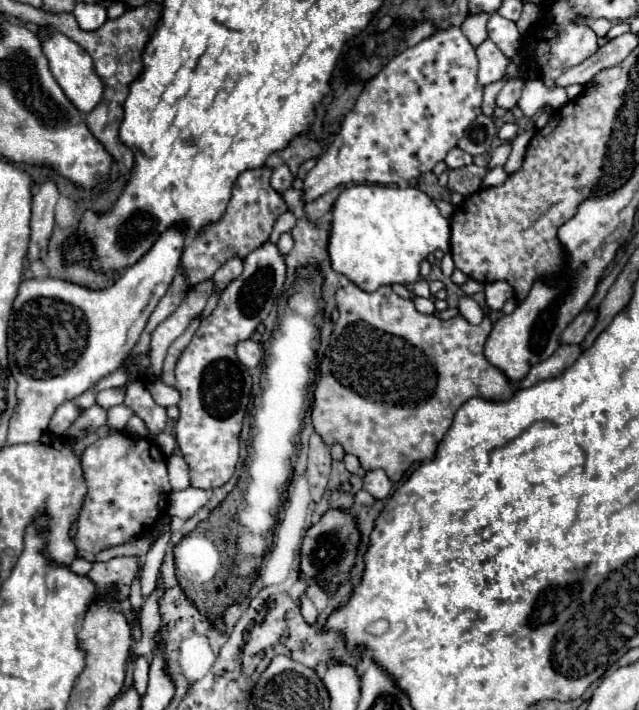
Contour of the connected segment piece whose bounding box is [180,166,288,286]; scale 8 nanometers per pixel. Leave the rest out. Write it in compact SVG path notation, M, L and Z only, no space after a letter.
M262 166L256 170L246 170L238 176L232 198L228 202L228 208L216 224L210 224L200 234L196 234L188 246L182 252L180 258L180 270L186 274L186 280L190 286L196 286L196 282L204 282L214 276L214 272L230 258L246 258L252 250L262 246L280 214L288 210L286 202L280 198L280 194L270 186L270 168Z

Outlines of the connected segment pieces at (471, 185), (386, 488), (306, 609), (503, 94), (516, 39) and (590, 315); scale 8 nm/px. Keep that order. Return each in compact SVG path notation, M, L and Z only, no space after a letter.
M476 164L458 168L458 170L450 170L448 172L448 188L462 196L474 194L480 188L480 180L484 178L484 174L486 174L486 168L480 168Z
M370 470L366 472L364 480L364 490L370 492L374 498L388 498L390 490L392 490L392 482L388 480L388 476L384 474L384 470Z
M302 594L302 596L300 596L300 604L302 604L302 616L306 618L306 622L314 624L316 618L318 618L318 610L314 608L312 600L310 600L306 594Z
M510 78L504 88L500 90L498 98L496 98L496 106L504 108L504 110L510 110L516 106L516 102L520 100L520 94L522 94L522 88L524 88L524 80L522 78Z
M492 14L488 20L488 38L502 50L506 58L512 58L520 48L520 32L512 20Z
M586 310L586 312L580 312L570 324L568 328L562 332L560 336L560 342L562 344L580 344L584 340L584 336L592 330L592 326L596 324L596 318L598 318L598 310Z

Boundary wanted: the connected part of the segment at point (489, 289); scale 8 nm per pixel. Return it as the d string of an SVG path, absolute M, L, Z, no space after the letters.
M492 282L486 286L486 302L492 310L502 310L504 302L514 296L514 290L508 282Z

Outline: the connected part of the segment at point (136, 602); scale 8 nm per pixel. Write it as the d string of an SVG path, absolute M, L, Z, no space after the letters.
M136 574L136 582L132 582L132 588L130 588L130 608L132 610L140 610L142 604L144 604L144 596L142 596L142 590L140 590L140 574Z

